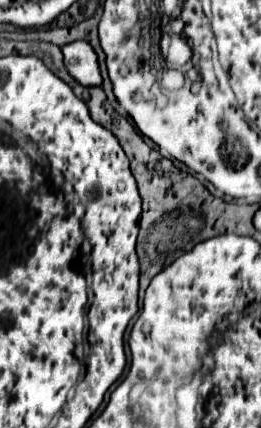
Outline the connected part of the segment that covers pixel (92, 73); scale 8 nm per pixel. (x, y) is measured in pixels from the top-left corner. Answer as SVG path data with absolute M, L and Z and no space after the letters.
M71 42L63 48L65 68L81 86L101 86L97 54L89 42Z

